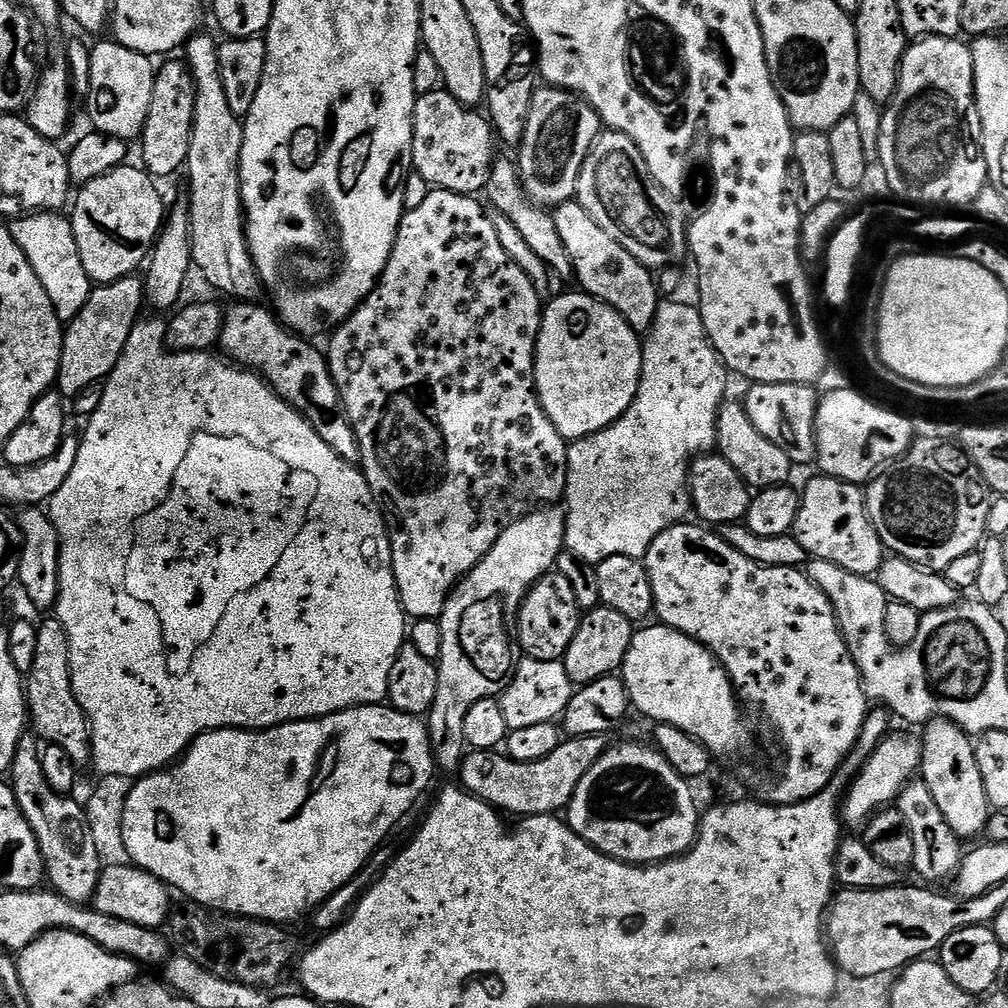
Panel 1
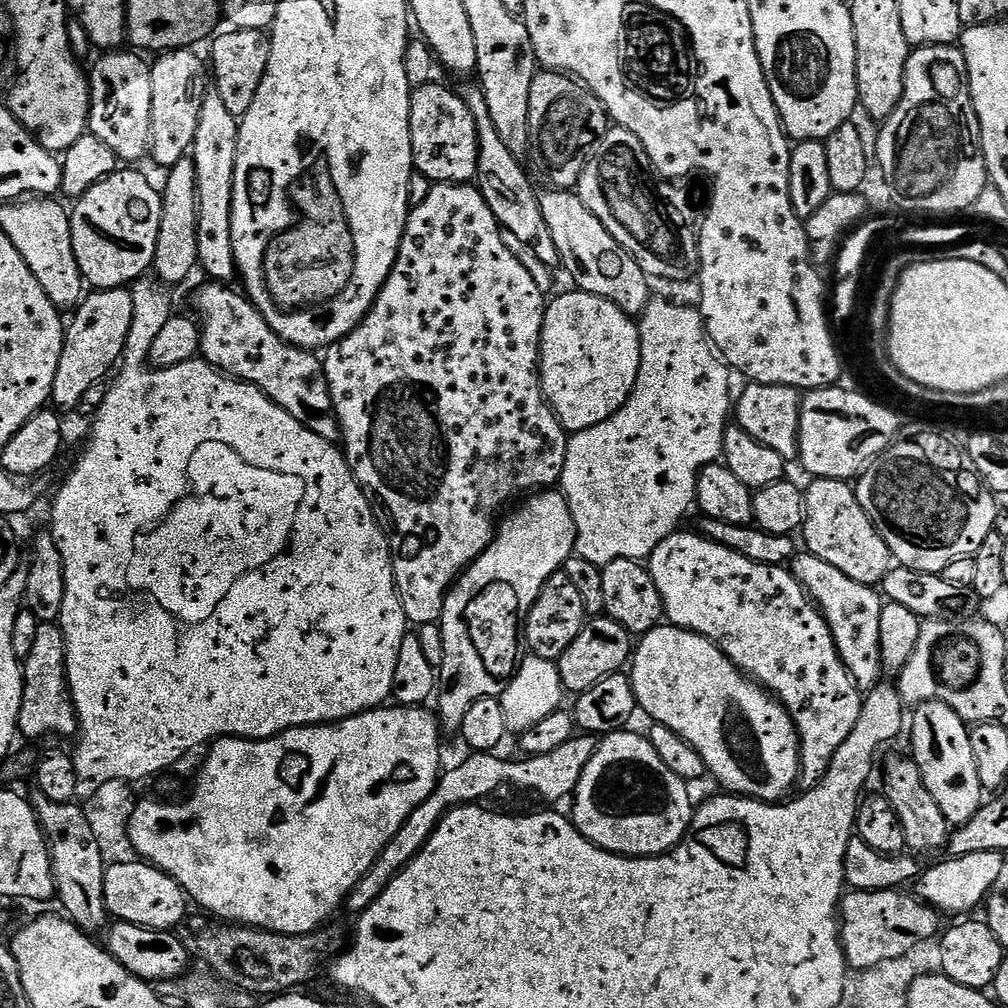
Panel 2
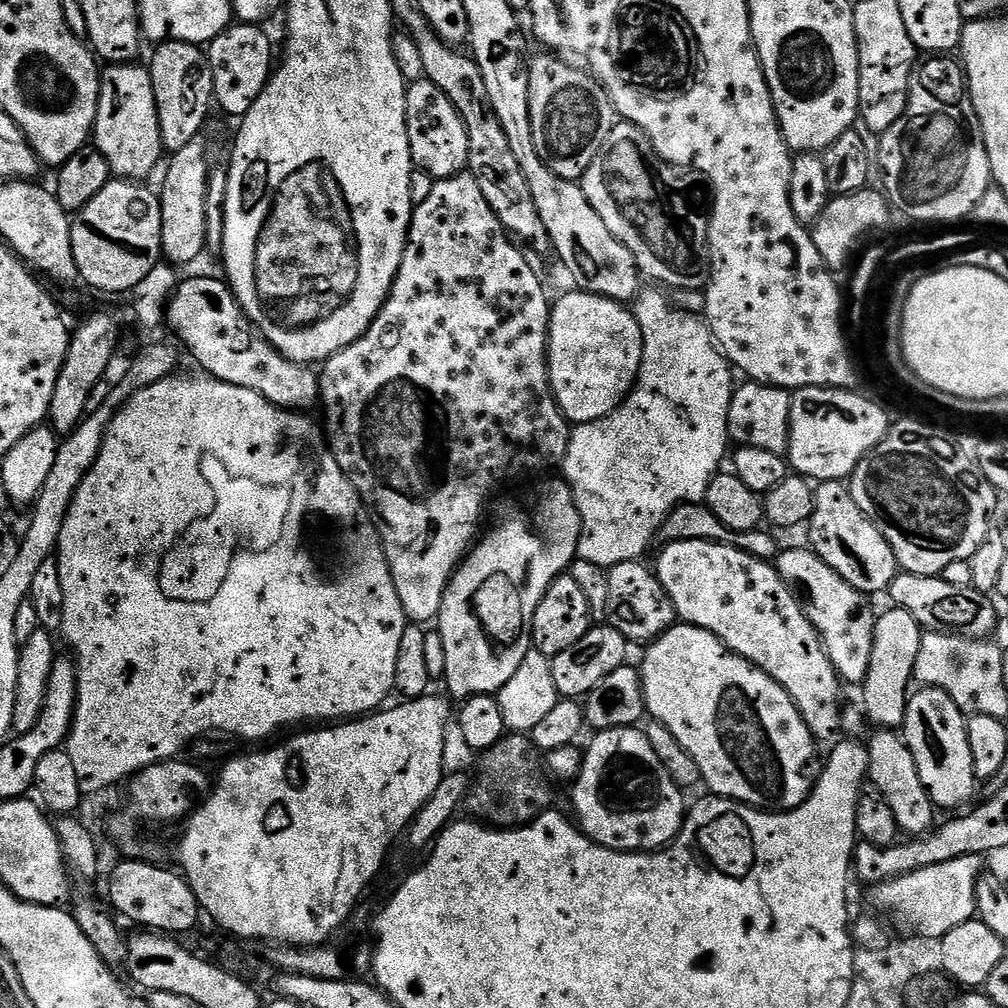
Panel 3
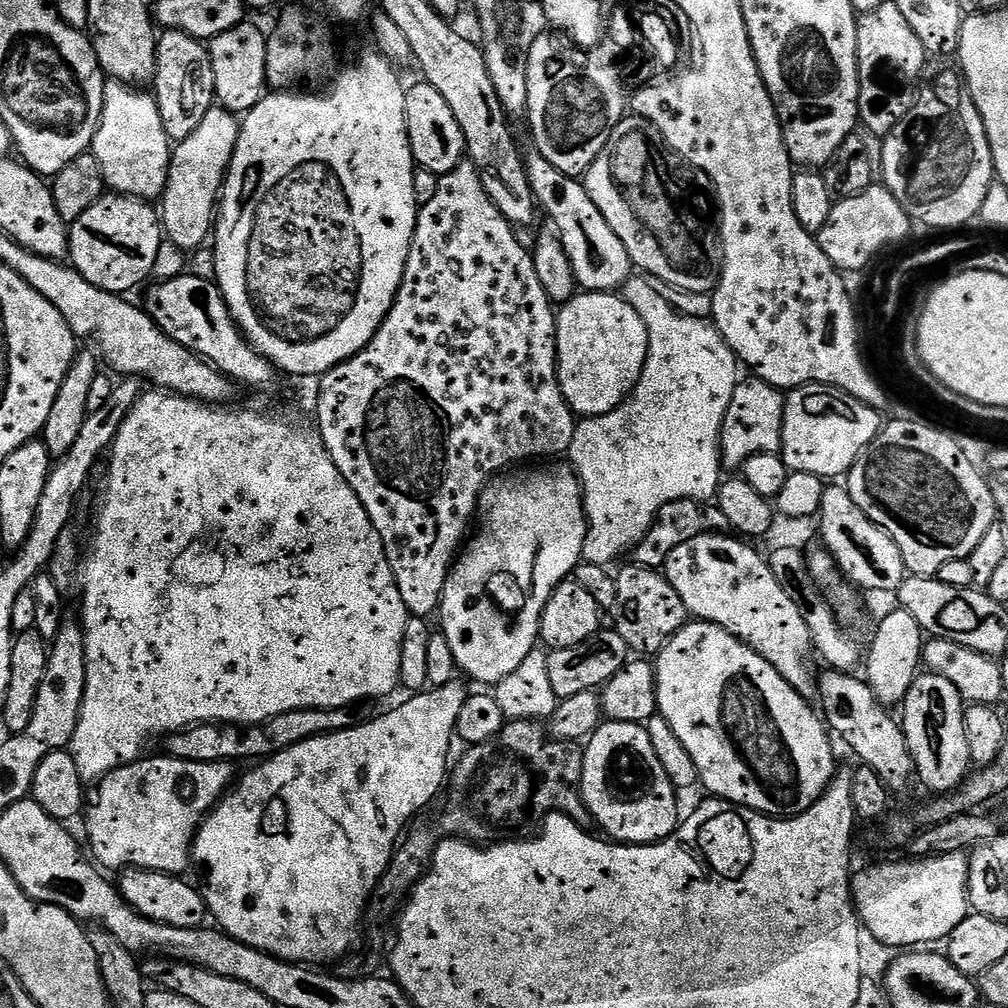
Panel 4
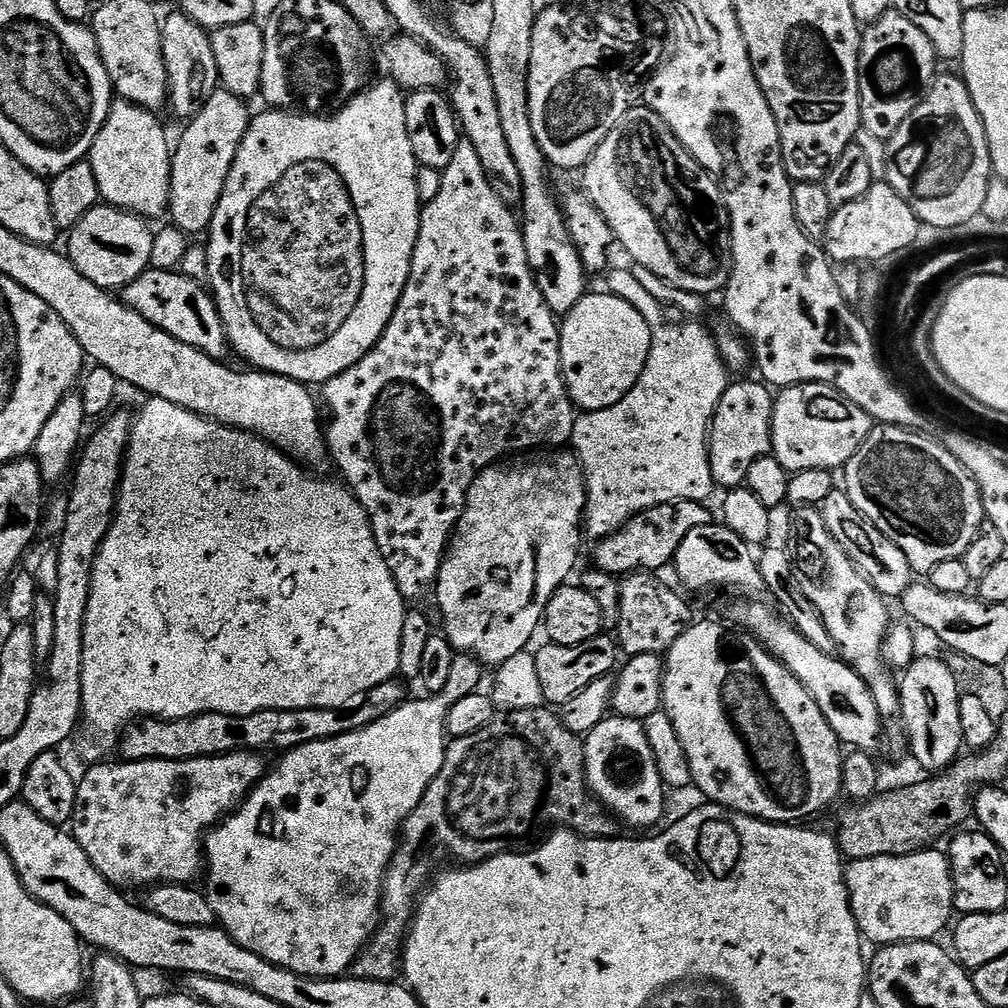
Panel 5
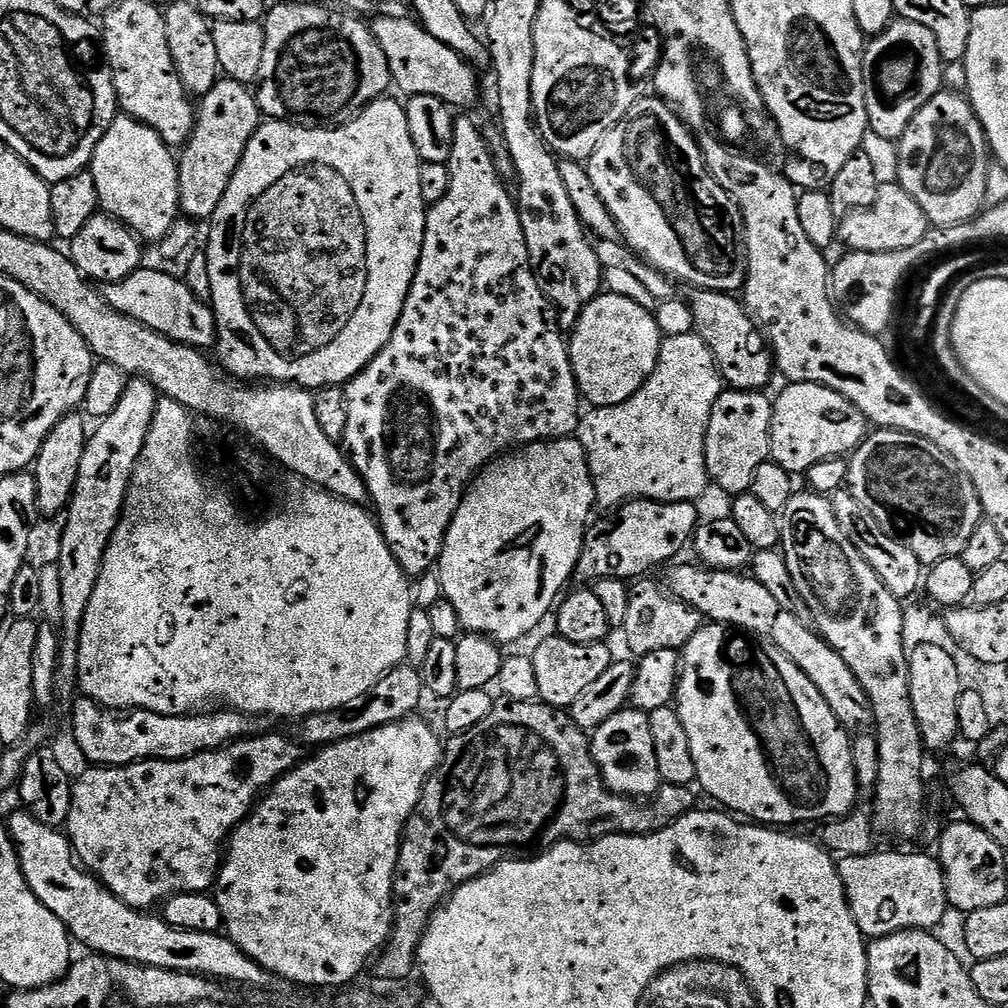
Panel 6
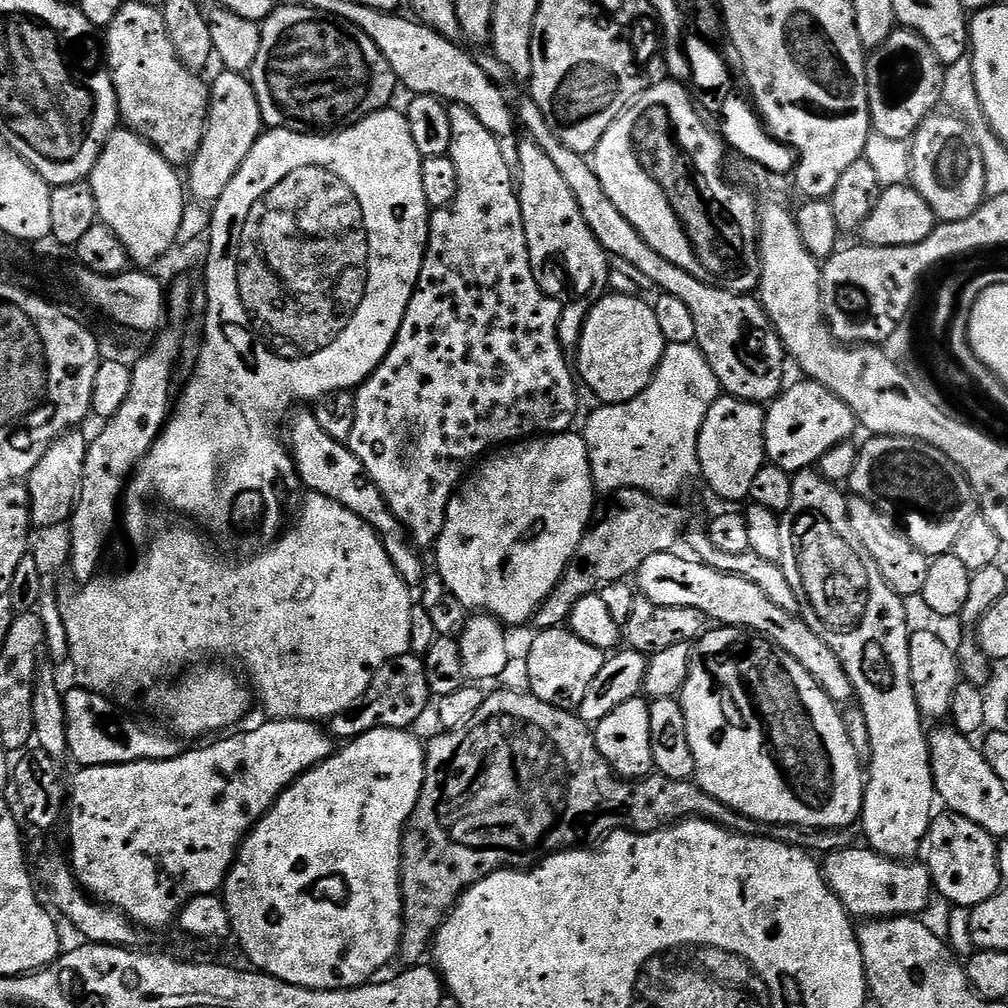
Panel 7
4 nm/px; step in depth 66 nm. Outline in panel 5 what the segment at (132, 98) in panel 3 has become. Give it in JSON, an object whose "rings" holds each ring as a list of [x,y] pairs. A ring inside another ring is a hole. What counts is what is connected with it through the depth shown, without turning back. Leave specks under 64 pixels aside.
{"rings":[[[113,99],[112,108],[102,130],[98,130],[98,138],[94,138],[90,153],[101,201],[145,218],[163,217],[168,211],[170,198],[173,149],[156,116],[159,115],[155,111],[131,104],[128,100]]]}

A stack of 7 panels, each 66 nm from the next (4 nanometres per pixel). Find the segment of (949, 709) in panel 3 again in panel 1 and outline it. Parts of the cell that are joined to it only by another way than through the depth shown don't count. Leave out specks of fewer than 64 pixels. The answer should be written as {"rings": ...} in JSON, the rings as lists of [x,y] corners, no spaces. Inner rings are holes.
{"rings":[[[929,720],[923,725],[922,743],[920,745],[920,772],[926,786],[930,786],[930,794],[934,794],[934,802],[938,802],[938,810],[942,810],[942,818],[961,838],[976,836],[988,827],[990,805],[984,787],[982,774],[978,774],[976,749],[971,735],[958,727],[953,720]]]}

